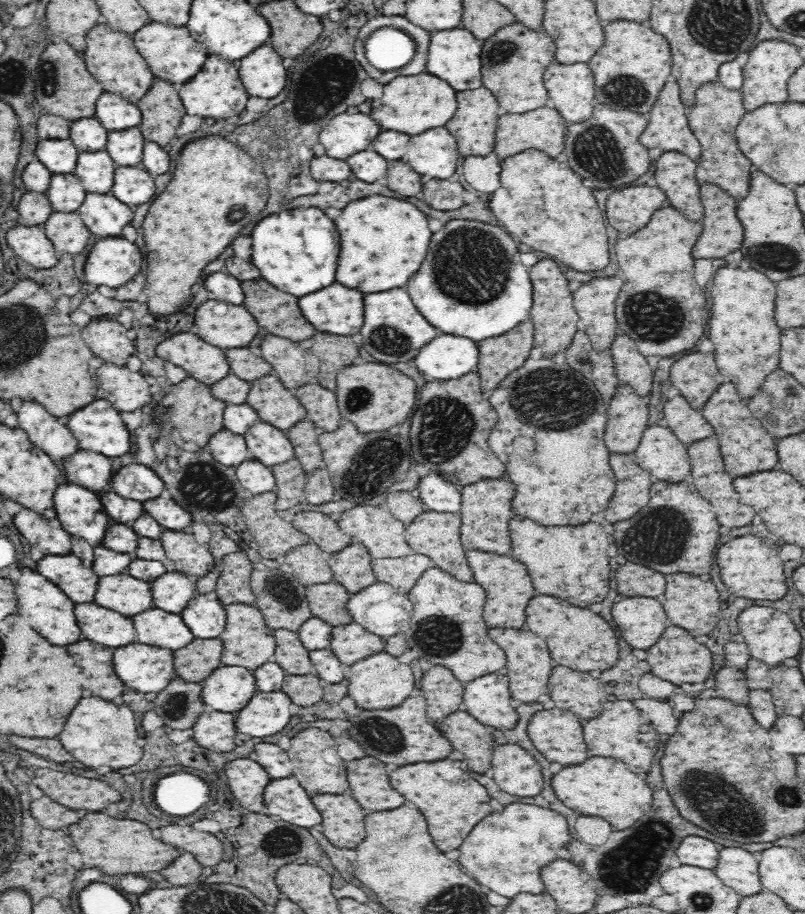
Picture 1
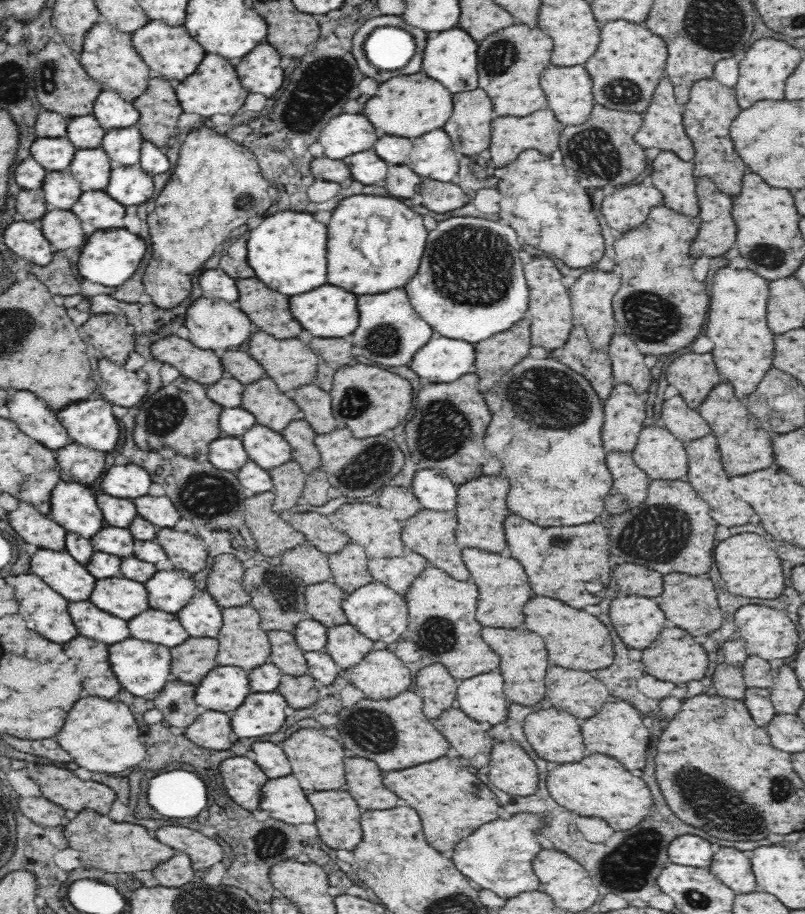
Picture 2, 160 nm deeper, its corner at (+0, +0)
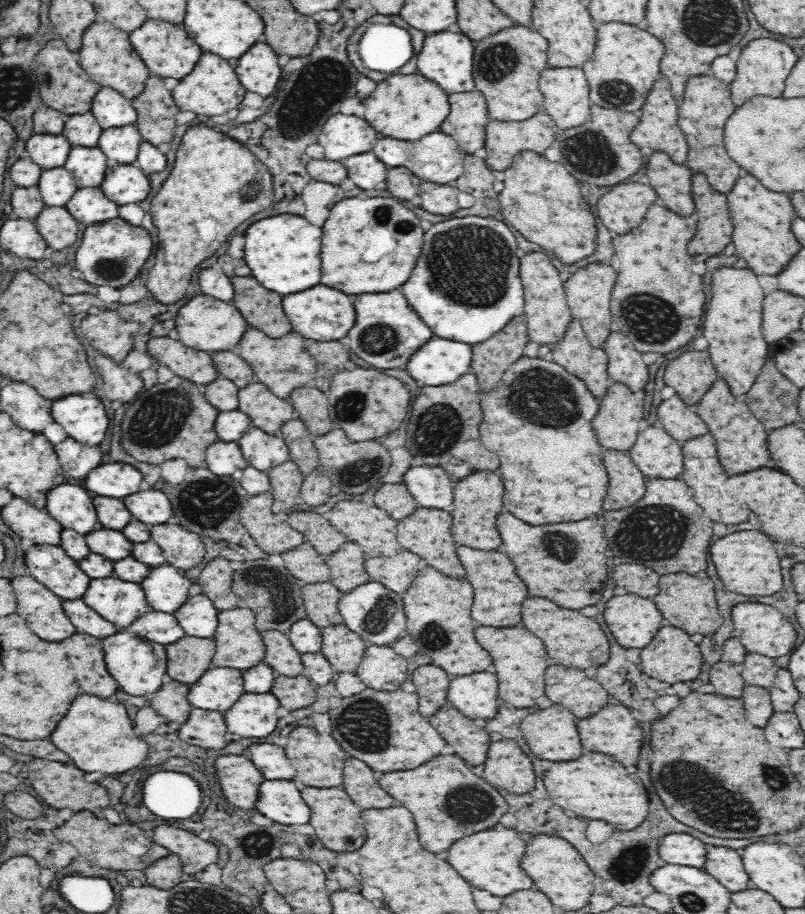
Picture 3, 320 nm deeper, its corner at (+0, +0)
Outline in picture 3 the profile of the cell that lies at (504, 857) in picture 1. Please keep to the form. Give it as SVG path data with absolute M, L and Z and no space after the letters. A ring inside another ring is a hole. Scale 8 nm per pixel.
M498 822L488 830L460 838L448 850L448 862L460 872L462 878L466 878L476 888L484 888L494 896L505 897L516 890L528 890L534 886L534 880L522 870L522 860L526 852L527 841L520 838L517 829L508 828Z

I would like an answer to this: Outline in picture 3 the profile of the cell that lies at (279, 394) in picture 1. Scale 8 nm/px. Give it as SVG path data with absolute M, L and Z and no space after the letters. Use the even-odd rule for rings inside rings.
M255 379L238 392L239 409L268 434L278 434L281 426L296 418L289 398L276 396L262 381Z

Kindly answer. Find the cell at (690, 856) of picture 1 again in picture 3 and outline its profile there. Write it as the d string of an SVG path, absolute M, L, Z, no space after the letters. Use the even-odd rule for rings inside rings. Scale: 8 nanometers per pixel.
M673 832L665 836L659 849L662 859L670 864L705 868L708 852L704 842L686 832Z

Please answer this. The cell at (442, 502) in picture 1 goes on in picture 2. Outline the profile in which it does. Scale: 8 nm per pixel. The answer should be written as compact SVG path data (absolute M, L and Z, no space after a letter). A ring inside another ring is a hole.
M419 470L413 478L413 492L422 508L428 510L454 510L458 490L451 480L442 478L436 470Z

